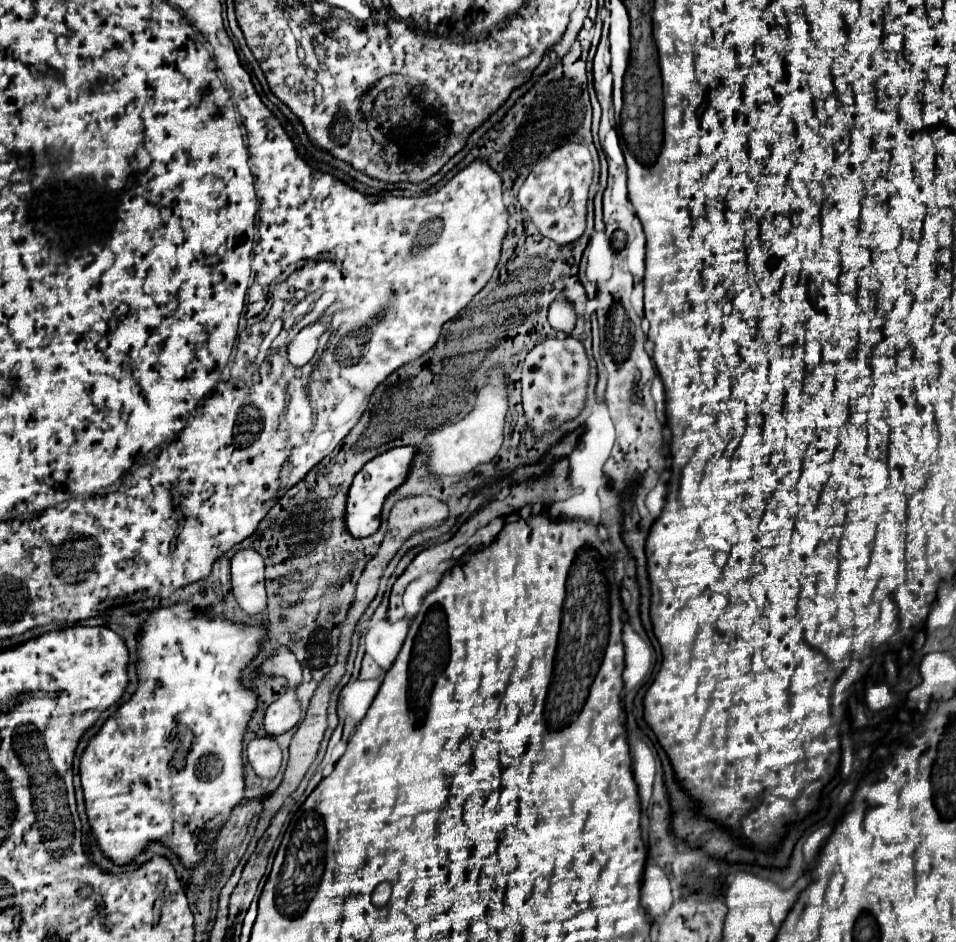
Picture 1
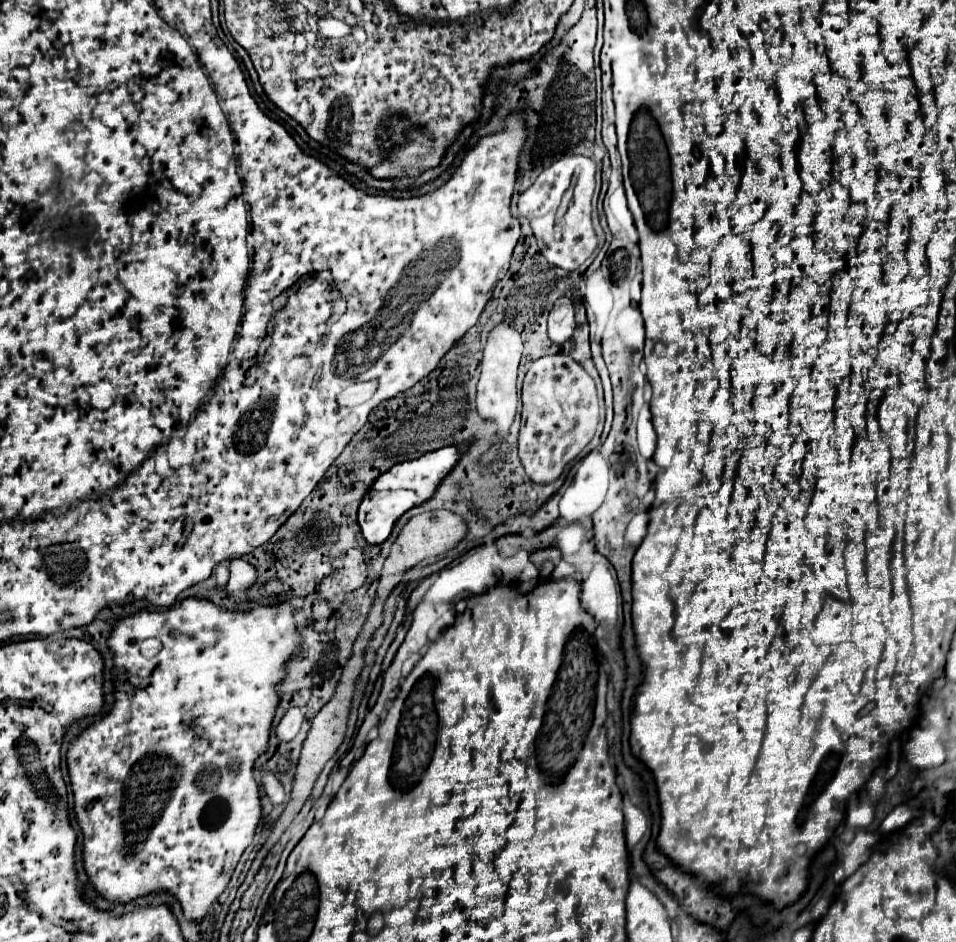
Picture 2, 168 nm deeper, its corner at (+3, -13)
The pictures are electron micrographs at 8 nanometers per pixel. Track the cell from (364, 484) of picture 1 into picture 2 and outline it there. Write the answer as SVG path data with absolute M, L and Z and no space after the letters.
M443 447L431 453L425 453L419 459L413 461L403 461L393 465L387 473L381 473L373 485L369 487L369 493L365 493L361 505L359 505L359 527L361 527L361 535L363 539L373 545L373 543L383 543L395 521L411 507L421 505L423 501L427 501L433 495L433 489L437 489L437 485L441 483L441 479L455 467L455 463L459 461L461 451L457 447Z

